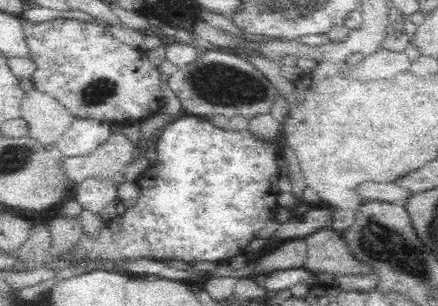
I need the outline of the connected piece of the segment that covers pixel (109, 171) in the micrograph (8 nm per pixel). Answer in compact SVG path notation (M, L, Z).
M110 133L91 153L66 157L64 167L74 187L90 176L113 178L134 159L137 151L129 137L122 133Z

